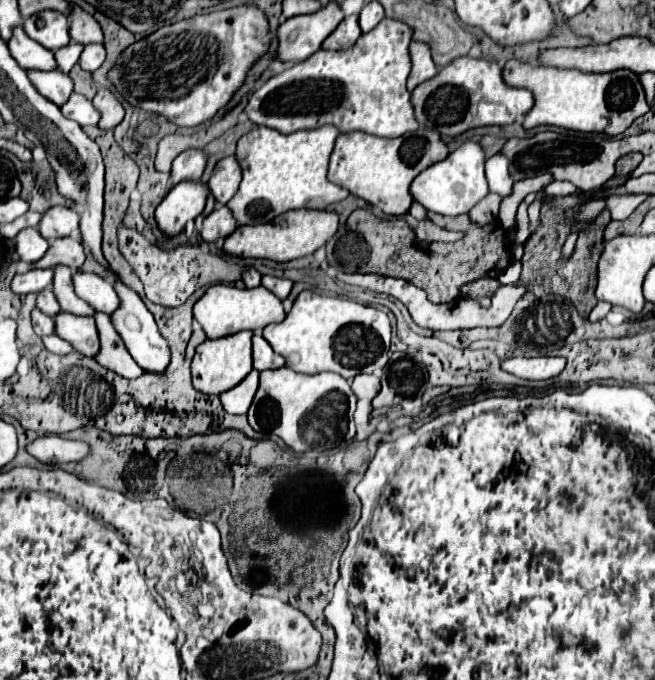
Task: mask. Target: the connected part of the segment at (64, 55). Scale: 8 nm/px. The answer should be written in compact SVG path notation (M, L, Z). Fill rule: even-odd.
M71 42L69 46L57 50L57 52L55 52L55 58L57 58L57 66L59 66L59 70L67 74L67 72L79 62L81 52L83 52L83 46L77 44L77 42Z

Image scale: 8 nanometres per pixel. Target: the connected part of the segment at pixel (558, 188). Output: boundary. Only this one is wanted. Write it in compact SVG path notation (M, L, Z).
M553 180L551 184L547 184L547 186L543 188L543 192L545 192L547 196L569 196L569 194L579 194L579 190L577 190L573 184L569 184L569 182L559 182L559 180Z

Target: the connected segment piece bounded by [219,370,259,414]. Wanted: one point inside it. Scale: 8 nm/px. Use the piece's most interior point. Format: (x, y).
(237, 401)

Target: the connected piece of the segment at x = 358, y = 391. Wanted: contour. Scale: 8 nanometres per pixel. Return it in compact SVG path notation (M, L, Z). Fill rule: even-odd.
M359 374L355 376L353 384L351 384L355 396L357 396L357 420L369 420L369 412L371 412L371 400L379 394L381 384L379 378L375 378L373 374Z

